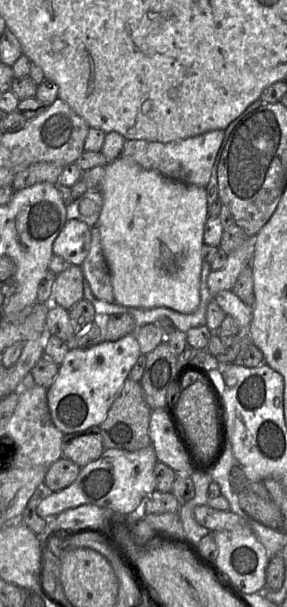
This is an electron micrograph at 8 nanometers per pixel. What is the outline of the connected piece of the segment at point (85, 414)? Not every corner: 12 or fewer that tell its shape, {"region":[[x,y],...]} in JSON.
{"region":[[133,334],[70,348],[47,392],[65,435],[106,419],[141,354]]}

